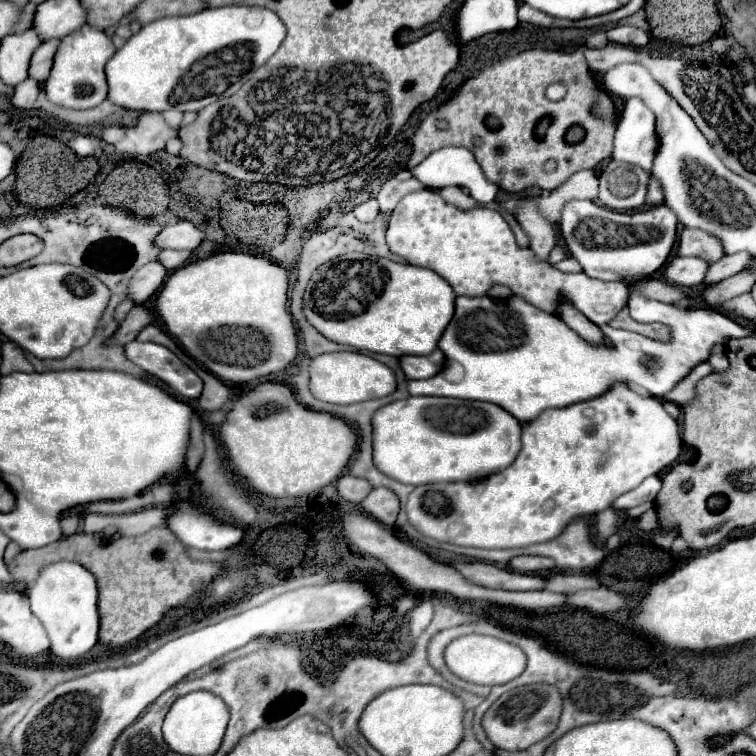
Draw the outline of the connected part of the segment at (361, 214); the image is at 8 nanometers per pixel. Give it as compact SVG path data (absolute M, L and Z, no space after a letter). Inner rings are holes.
M374 198L354 208L354 216L356 216L358 220L362 220L362 222L372 222L378 214L380 214L380 210L378 210L378 202L376 202Z

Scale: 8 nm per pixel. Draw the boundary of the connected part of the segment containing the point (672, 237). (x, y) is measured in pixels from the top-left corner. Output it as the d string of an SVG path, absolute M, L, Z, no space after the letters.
M572 200L572 204L566 204L560 222L570 254L590 278L628 282L652 276L664 266L676 242L676 226L678 218L666 204L630 214L602 208L590 200Z

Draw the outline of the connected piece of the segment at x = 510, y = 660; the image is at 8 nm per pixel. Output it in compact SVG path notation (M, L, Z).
M468 634L450 642L444 652L444 660L450 672L454 672L458 678L472 684L482 684L482 686L506 684L518 678L526 668L526 656L516 644L504 642L500 638L492 638L492 636L480 636L480 634Z

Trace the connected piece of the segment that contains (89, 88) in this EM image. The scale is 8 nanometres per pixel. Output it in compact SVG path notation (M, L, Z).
M88 24L82 26L78 32L64 36L62 44L58 46L58 52L54 56L54 66L52 66L50 78L44 82L46 98L58 106L76 108L76 110L86 110L86 108L98 106L108 94L104 66L114 56L114 52L116 52L116 48L114 48L112 40L102 30L96 30Z

